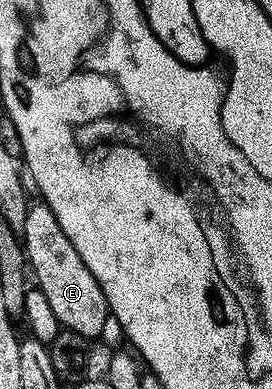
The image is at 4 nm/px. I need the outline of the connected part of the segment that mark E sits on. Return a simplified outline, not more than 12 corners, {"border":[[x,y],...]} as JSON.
{"border":[[28,206],[21,240],[60,328],[103,334],[105,293],[53,209]]}

